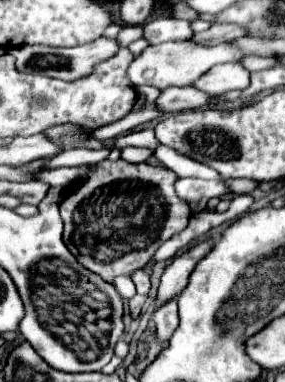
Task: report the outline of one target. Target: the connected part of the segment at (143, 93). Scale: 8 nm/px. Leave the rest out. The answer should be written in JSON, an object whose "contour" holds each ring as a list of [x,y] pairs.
{"contour":[[[150,85],[136,87],[136,93],[138,93],[138,97],[136,97],[136,105],[144,105],[144,101],[154,101],[154,99],[160,95],[158,89],[154,89],[154,87],[150,87]]]}

